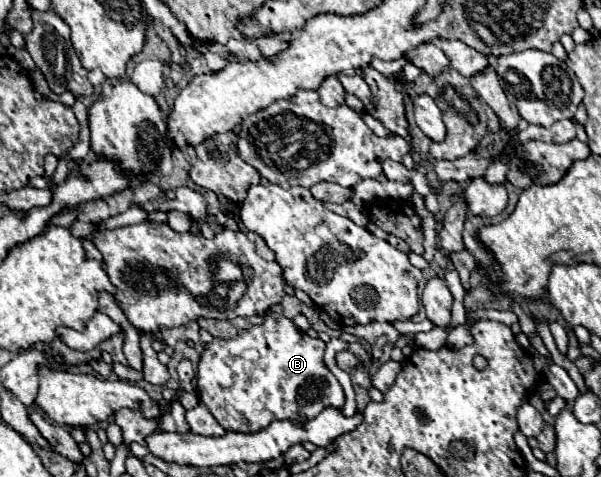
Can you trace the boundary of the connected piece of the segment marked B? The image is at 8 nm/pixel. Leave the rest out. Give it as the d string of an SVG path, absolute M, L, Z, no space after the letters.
M266 312L266 320L260 326L242 330L234 338L214 338L210 344L206 344L196 372L200 400L208 406L222 428L240 432L262 430L274 420L292 418L300 422L300 418L314 418L320 410L324 410L324 406L342 408L344 390L324 364L324 346L326 344L320 338L310 338L306 332L300 332L292 320L284 318L282 314Z

